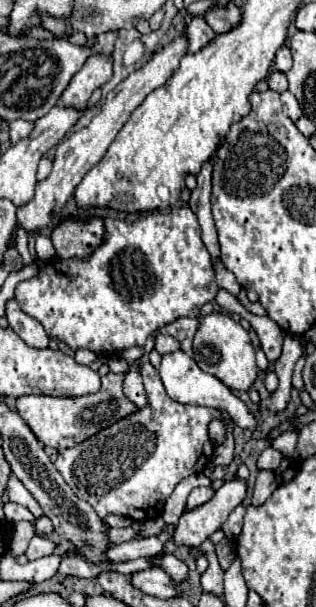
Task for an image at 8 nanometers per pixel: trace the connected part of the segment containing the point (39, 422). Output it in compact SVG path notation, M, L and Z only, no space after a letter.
M106 373L102 377L102 387L98 393L82 397L48 397L48 395L24 395L16 399L16 411L32 429L36 439L52 449L70 449L88 437L96 435L100 429L120 421L128 413L136 411L136 405L124 397L122 373Z

